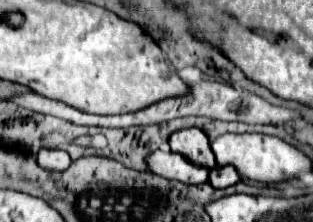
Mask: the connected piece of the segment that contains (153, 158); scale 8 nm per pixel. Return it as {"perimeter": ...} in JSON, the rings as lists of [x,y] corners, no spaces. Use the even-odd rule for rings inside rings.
{"perimeter":[[[154,150],[146,156],[146,166],[152,174],[162,176],[166,180],[178,180],[184,184],[204,184],[208,180],[208,170],[202,166],[192,166],[192,162],[184,162],[180,154]]]}

